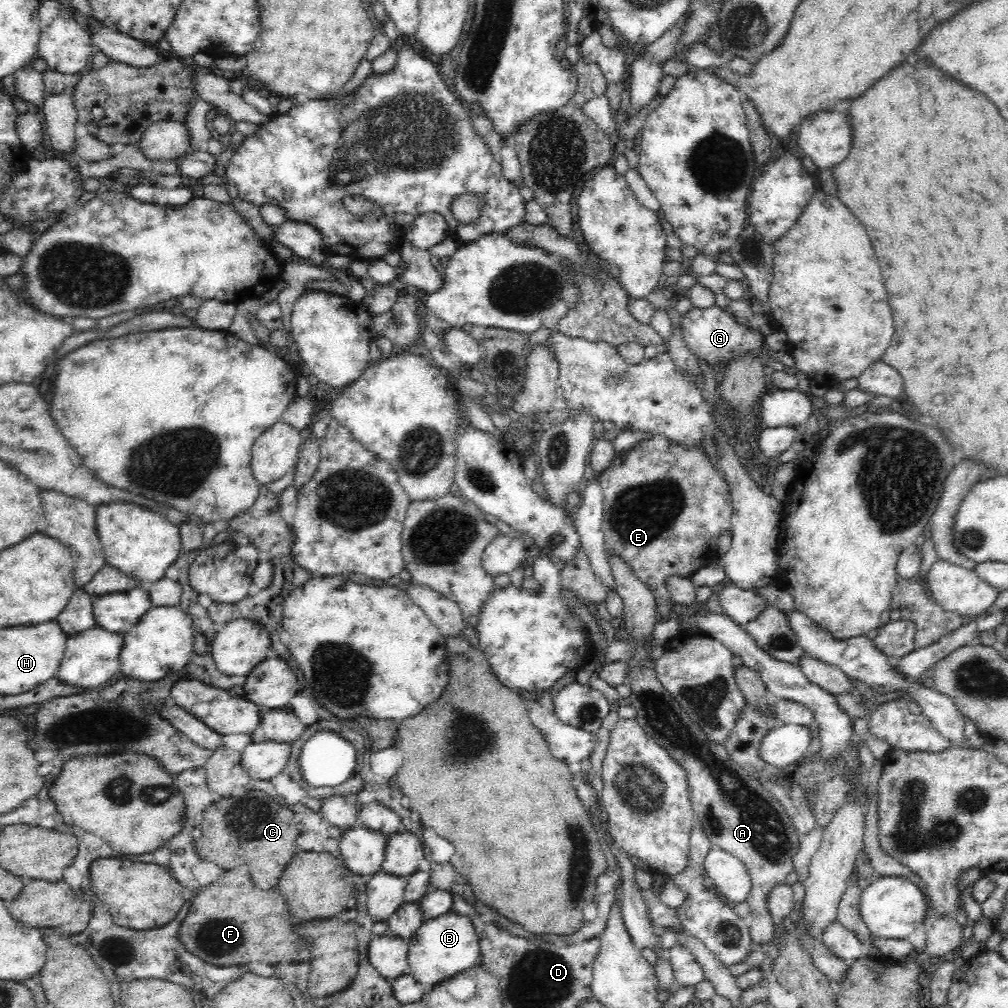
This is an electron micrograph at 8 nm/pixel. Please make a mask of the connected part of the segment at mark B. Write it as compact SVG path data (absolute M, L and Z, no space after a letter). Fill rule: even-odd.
M453 910L426 920L408 942L408 971L420 984L436 986L466 969L473 968L480 959L479 939L471 920Z

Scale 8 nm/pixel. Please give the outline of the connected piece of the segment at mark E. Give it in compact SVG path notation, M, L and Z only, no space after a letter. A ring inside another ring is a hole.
M653 436L652 439L642 439L637 448L630 451L618 452L617 456L612 460L610 467L606 468L598 478L601 490L603 491L605 508L604 519L601 525L605 540L605 549L606 551L610 549L610 551L618 553L620 557L624 557L624 561L632 567L632 571L634 571L634 573L638 575L638 578L650 588L650 591L655 597L657 616L660 616L662 612L664 614L672 614L672 611L670 610L675 610L677 608L674 602L670 603L670 597L668 597L668 593L666 593L666 589L664 589L664 579L669 574L678 574L689 577L698 569L712 564L719 554L717 552L718 547L716 546L718 536L731 528L733 506L731 503L730 488L728 487L727 482L725 482L725 479L722 479L721 473L721 470L714 469L714 465L706 459L706 454L702 453L702 451L698 451L698 449L682 449L682 447L678 447L677 444L670 444L661 436Z

